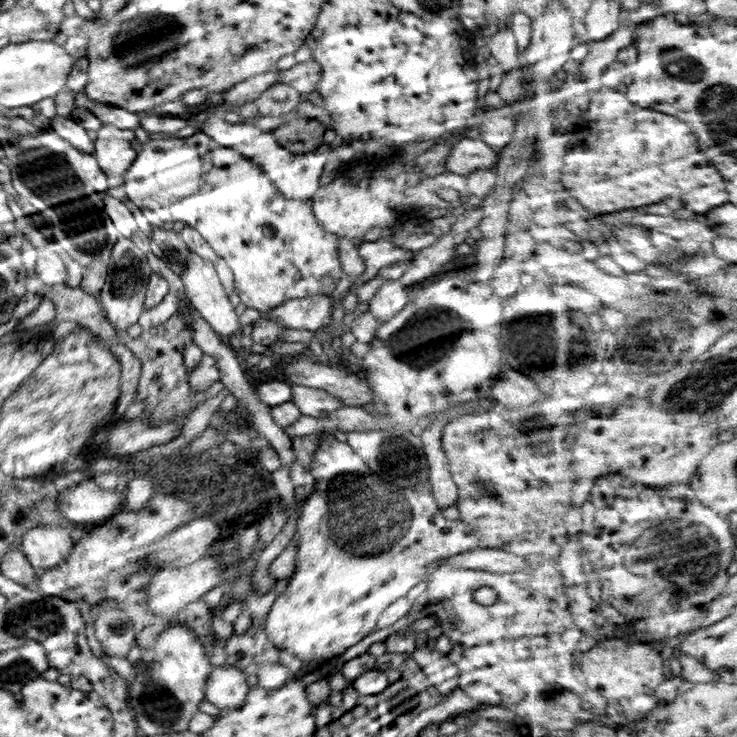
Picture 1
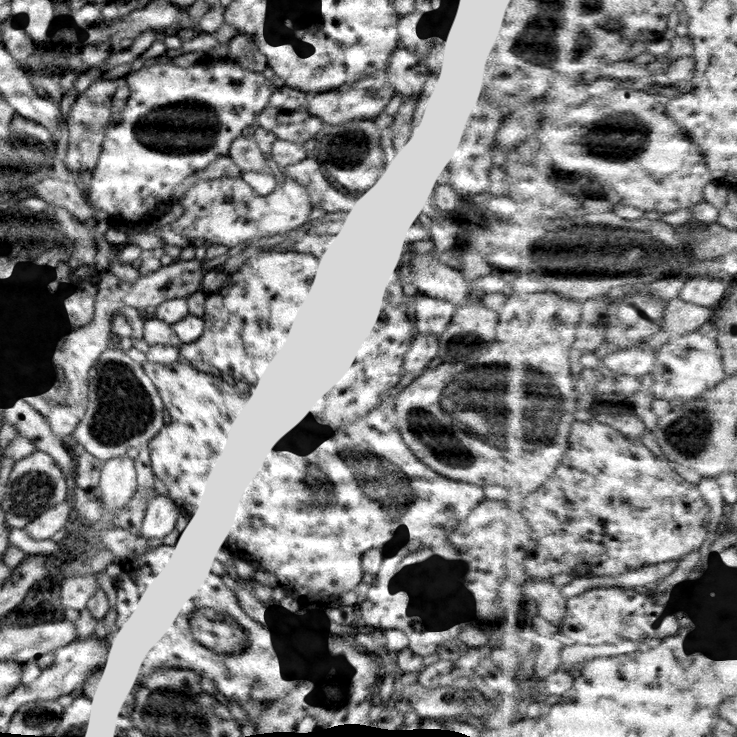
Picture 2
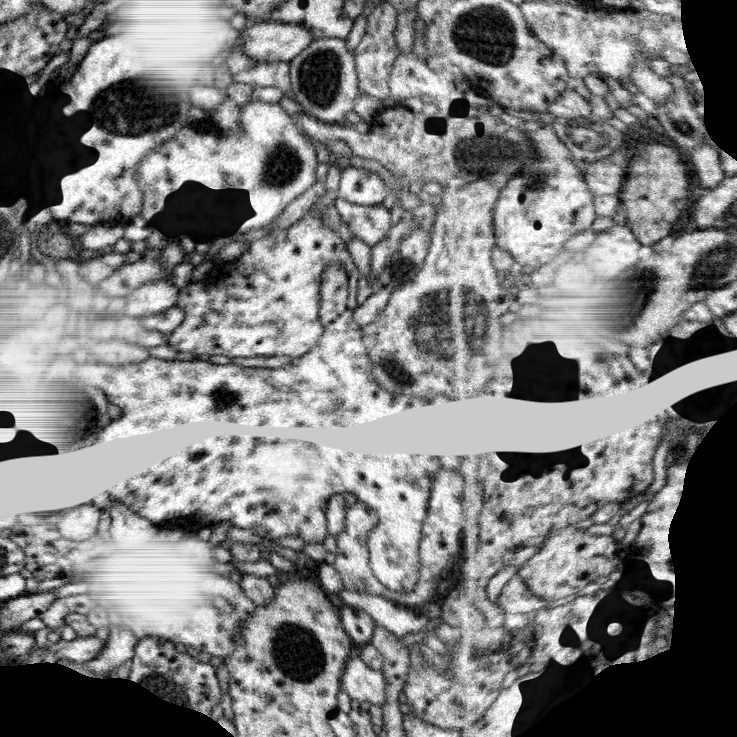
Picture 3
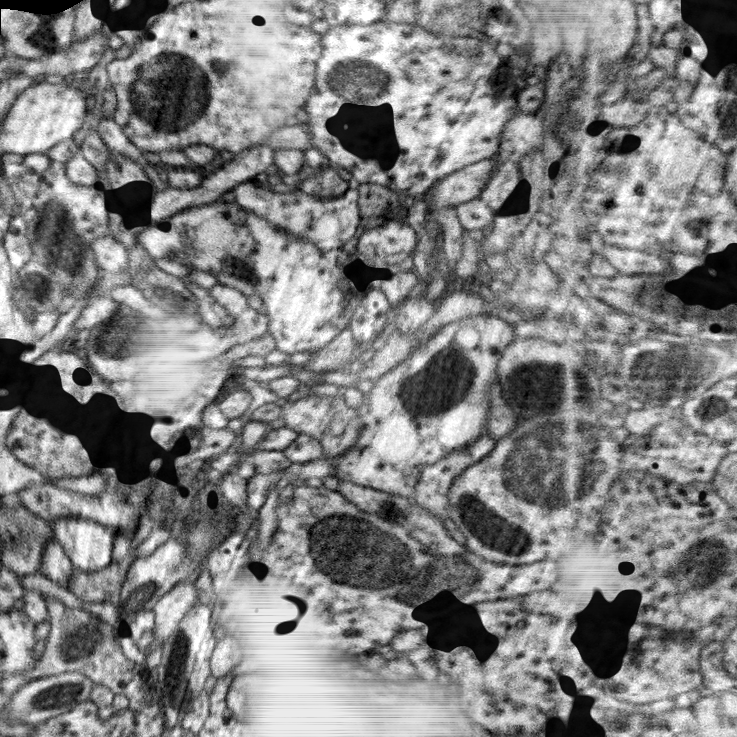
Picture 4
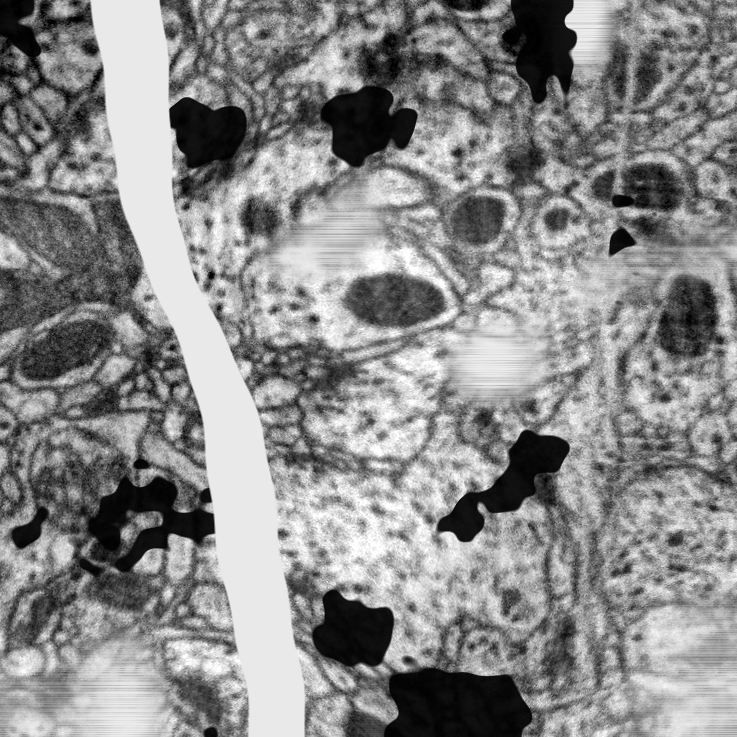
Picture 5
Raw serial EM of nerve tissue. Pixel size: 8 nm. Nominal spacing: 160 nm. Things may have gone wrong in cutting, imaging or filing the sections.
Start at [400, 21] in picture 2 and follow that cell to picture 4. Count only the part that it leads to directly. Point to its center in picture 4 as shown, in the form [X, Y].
[522, 131]

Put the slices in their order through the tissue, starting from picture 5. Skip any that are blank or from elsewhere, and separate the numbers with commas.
5, 3, 2, 4, 1

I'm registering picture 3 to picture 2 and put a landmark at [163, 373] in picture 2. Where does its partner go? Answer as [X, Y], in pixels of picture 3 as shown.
[126, 374]

